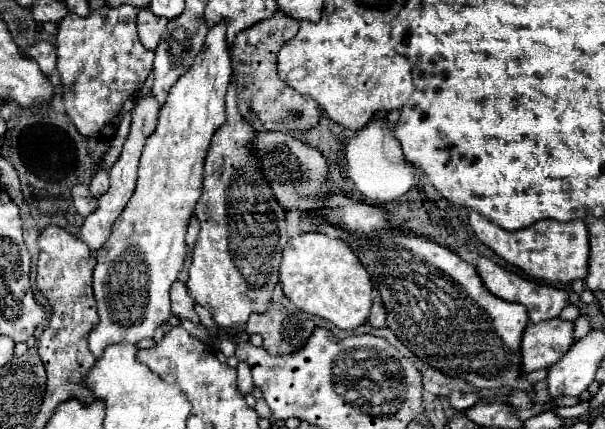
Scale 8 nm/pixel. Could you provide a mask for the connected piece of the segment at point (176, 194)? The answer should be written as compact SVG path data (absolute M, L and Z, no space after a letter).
M214 24L194 64L170 88L158 126L144 144L136 190L112 224L106 244L96 252L94 298L100 322L88 338L94 358L100 358L110 344L138 344L154 338L156 328L168 324L172 316L170 286L186 260L186 228L202 192L202 166L210 136L226 120L224 96L230 76L226 24Z

